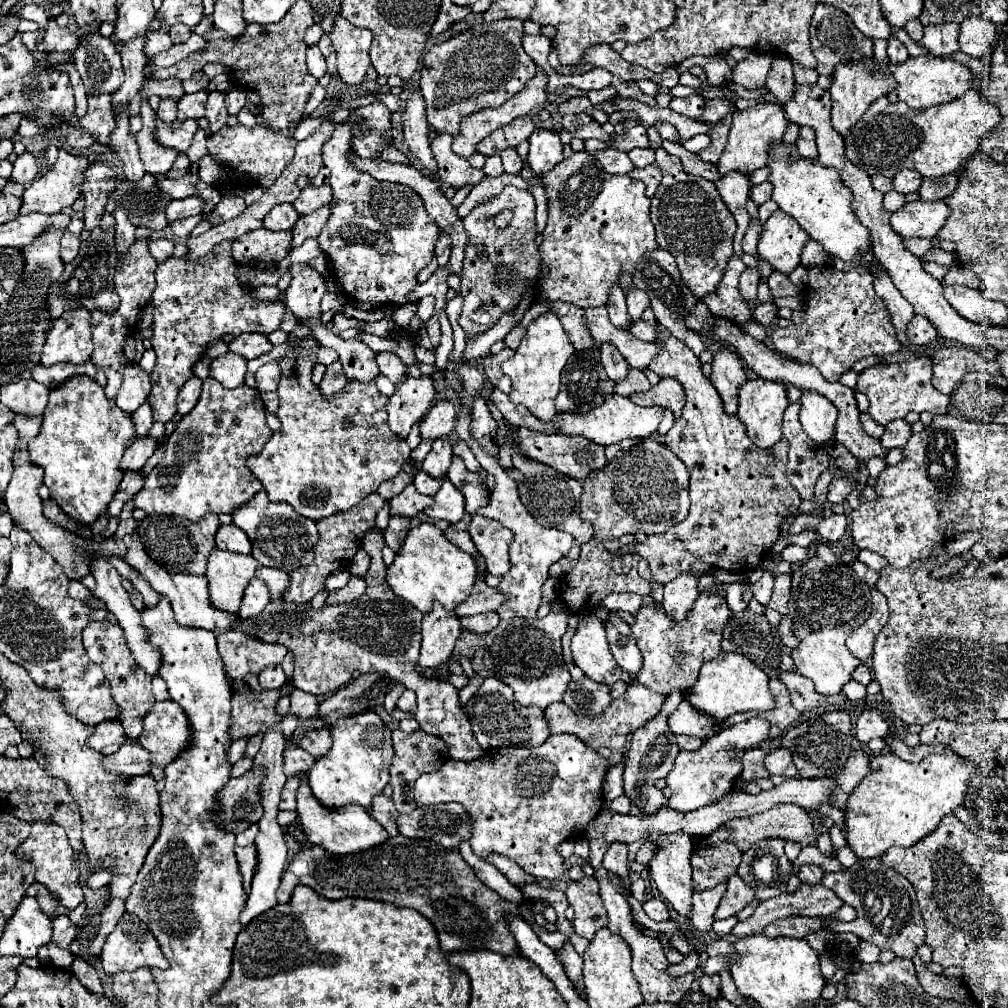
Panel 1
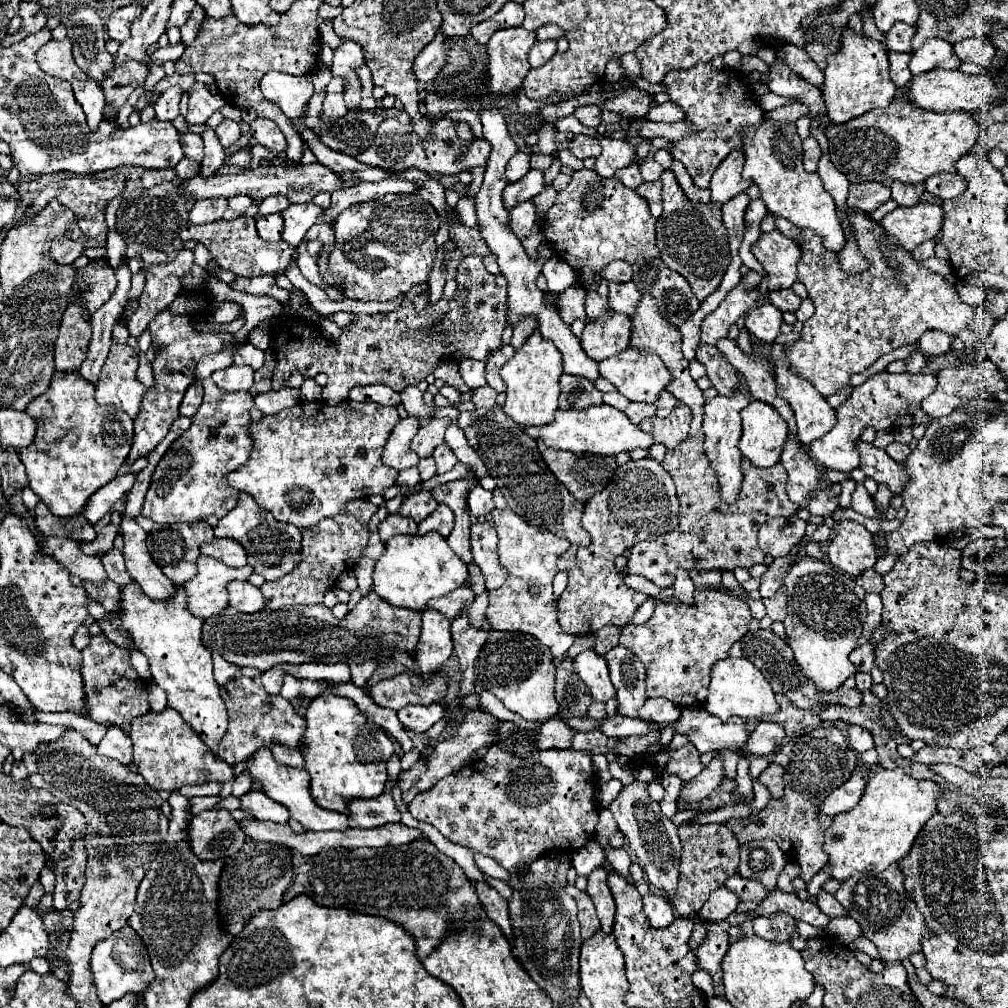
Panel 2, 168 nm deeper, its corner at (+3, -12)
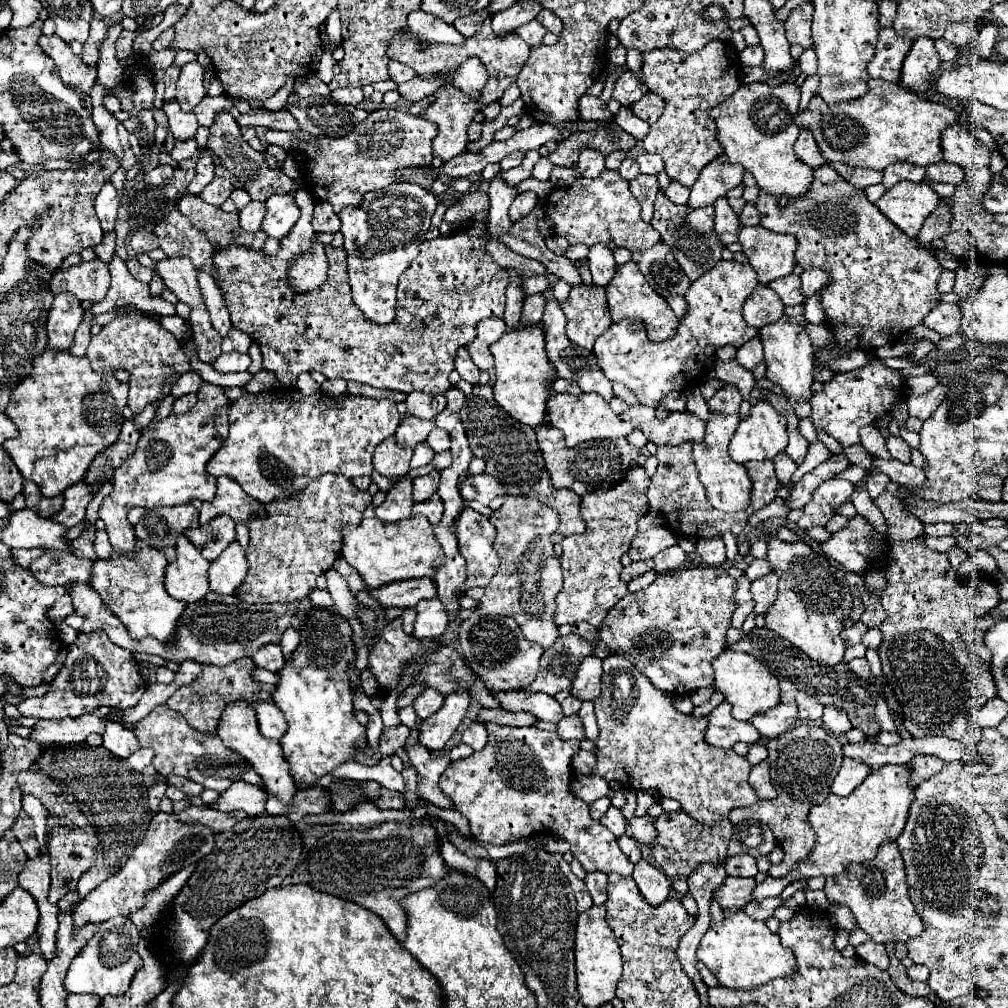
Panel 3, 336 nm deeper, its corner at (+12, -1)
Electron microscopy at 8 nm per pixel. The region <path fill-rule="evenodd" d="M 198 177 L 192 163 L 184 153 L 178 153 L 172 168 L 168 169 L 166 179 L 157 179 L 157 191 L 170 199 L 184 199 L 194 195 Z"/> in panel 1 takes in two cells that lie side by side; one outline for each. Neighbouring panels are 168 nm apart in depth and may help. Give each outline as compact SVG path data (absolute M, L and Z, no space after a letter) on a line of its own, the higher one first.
M178 153L178 157L174 161L172 168L168 169L168 173L166 173L166 179L168 180L179 180L179 178L183 178L187 174L191 174L193 172L192 163L186 157L184 153Z
M193 171L179 180L160 180L158 178L156 187L161 195L168 196L170 199L184 199L194 195L197 180L197 173Z

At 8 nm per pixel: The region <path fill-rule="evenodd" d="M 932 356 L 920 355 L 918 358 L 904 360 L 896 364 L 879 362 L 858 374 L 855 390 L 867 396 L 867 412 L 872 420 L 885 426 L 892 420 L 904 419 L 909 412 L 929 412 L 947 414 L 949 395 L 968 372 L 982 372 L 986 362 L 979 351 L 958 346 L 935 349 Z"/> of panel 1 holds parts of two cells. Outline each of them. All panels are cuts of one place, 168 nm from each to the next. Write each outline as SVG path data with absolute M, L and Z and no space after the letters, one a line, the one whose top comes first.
M958 346L935 349L931 357L933 375L931 384L941 394L950 395L968 372L982 372L986 362L979 351Z
M920 355L913 360L907 359L896 364L879 362L858 374L855 390L867 396L867 412L871 419L886 427L892 420L904 419L909 412L929 412L934 417L947 414L949 395L936 391L931 384L932 375L933 365L928 355Z

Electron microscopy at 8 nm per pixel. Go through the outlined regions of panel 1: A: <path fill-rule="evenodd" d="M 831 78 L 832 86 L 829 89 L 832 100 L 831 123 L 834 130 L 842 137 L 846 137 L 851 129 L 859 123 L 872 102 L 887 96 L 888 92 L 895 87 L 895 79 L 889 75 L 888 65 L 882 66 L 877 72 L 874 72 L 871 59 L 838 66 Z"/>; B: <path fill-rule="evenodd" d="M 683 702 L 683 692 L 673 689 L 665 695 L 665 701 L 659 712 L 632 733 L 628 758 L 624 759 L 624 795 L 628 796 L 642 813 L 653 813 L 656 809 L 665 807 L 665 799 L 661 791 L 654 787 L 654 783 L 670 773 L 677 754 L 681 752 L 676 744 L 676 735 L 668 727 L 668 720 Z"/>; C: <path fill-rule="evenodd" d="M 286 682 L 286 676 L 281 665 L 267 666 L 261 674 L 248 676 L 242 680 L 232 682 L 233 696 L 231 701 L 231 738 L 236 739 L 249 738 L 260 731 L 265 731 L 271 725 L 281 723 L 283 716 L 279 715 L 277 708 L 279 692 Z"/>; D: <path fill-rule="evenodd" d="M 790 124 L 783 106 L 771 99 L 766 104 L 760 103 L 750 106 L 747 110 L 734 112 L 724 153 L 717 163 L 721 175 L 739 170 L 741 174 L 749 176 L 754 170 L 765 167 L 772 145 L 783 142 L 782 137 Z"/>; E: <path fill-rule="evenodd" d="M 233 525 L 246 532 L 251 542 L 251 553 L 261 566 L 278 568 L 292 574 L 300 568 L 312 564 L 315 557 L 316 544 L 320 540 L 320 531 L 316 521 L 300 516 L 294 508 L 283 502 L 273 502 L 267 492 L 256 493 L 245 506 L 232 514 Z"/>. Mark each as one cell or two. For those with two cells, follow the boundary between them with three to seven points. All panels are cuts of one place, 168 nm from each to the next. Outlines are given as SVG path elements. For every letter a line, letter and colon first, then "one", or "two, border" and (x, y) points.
A: one
B: one
C: two, border (257, 676), (258, 683), (265, 690), (277, 689)
D: one
E: one

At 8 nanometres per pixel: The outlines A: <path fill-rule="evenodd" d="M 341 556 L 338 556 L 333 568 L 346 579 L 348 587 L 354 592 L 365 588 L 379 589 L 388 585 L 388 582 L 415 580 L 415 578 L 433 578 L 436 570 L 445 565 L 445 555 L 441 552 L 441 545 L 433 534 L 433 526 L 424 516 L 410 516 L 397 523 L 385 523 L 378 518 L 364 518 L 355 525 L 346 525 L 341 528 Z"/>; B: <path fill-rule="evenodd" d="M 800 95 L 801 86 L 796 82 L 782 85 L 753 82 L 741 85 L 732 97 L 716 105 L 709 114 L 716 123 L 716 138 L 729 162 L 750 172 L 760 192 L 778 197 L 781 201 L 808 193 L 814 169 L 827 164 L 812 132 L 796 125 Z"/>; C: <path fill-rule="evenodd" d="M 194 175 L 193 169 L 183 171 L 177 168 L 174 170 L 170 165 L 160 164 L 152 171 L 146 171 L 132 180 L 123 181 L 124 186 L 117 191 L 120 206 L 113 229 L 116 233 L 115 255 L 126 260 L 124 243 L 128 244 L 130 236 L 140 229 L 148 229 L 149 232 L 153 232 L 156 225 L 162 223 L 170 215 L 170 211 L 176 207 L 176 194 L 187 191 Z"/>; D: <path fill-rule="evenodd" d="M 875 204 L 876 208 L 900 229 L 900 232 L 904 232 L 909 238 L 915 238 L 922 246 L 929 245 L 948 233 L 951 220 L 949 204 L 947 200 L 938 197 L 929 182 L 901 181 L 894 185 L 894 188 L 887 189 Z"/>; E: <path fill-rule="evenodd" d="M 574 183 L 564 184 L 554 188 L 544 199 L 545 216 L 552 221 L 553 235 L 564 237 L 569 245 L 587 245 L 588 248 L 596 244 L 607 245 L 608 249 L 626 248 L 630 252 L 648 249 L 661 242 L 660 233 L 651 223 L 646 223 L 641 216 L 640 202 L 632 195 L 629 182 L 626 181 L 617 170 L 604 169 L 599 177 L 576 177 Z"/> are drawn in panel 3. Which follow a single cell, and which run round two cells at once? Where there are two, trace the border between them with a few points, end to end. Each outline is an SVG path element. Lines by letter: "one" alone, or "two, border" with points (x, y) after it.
A: two, border (341, 555), (355, 571), (367, 587)
B: two, border (799, 128), (792, 148), (805, 164), (814, 168)
C: two, border (175, 170), (158, 185), (148, 183), (142, 178), (142, 175)
D: two, border (941, 199), (923, 221), (915, 238)
E: one

